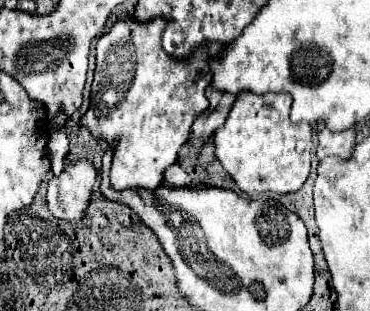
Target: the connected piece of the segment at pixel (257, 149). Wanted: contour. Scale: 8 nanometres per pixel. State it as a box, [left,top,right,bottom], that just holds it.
[214,93,312,193]

